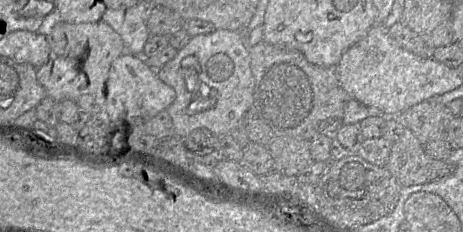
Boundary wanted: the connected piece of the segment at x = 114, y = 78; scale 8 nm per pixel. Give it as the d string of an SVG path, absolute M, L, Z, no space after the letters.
M124 52L109 69L103 97L103 115L109 122L145 124L149 119L166 110L176 99L175 90L165 84L141 55Z

